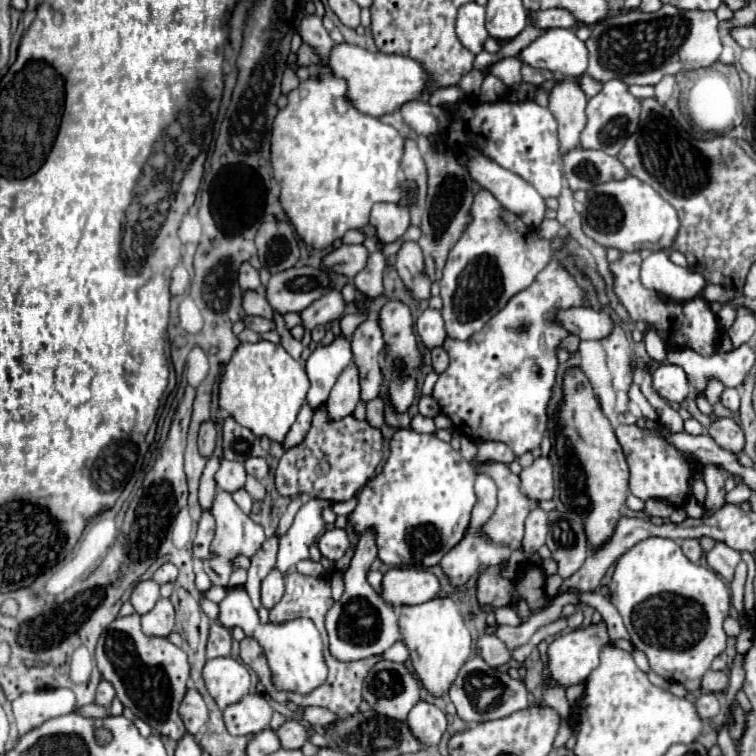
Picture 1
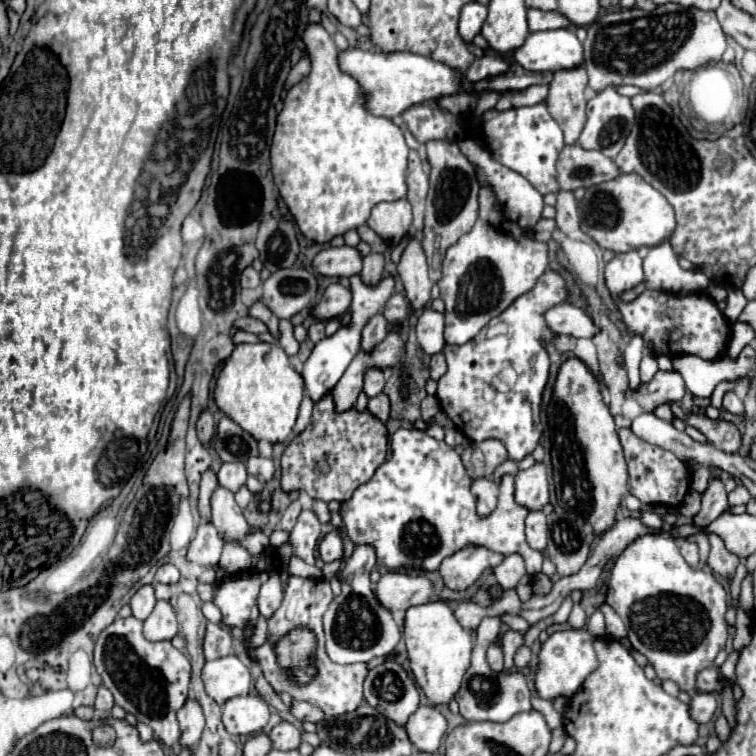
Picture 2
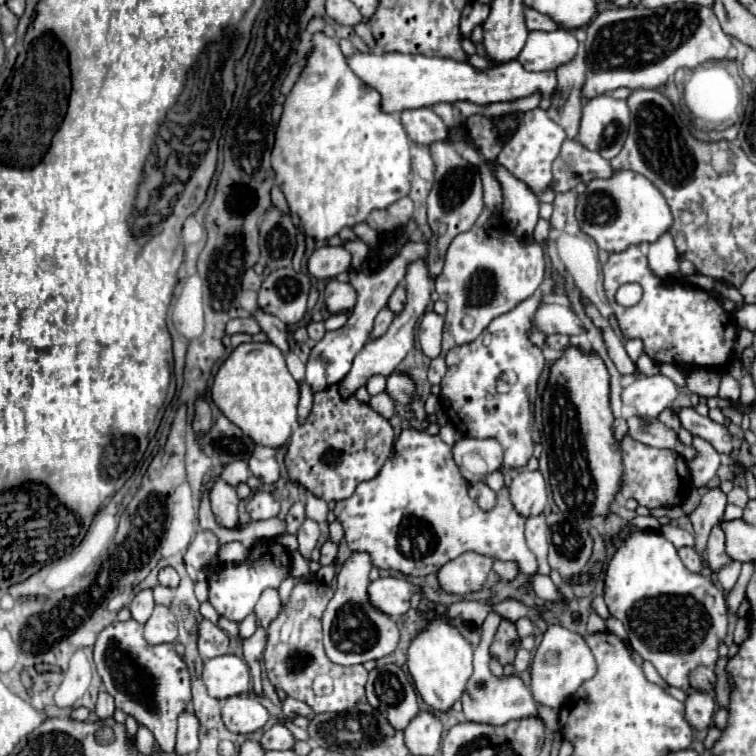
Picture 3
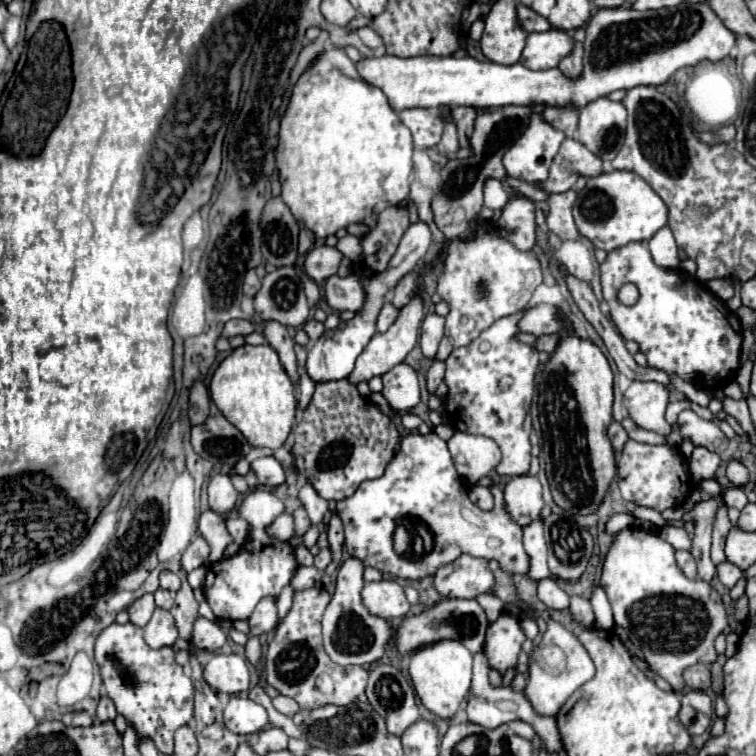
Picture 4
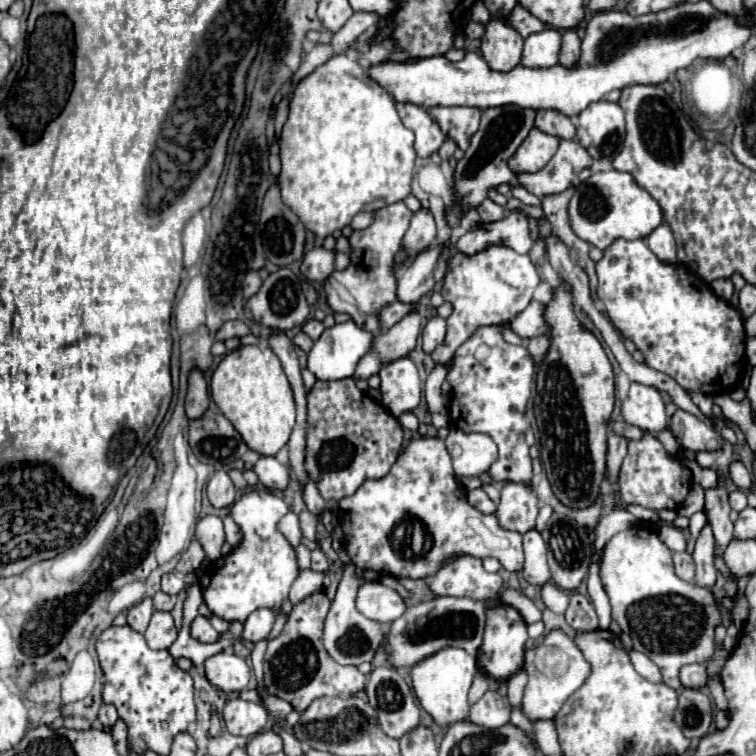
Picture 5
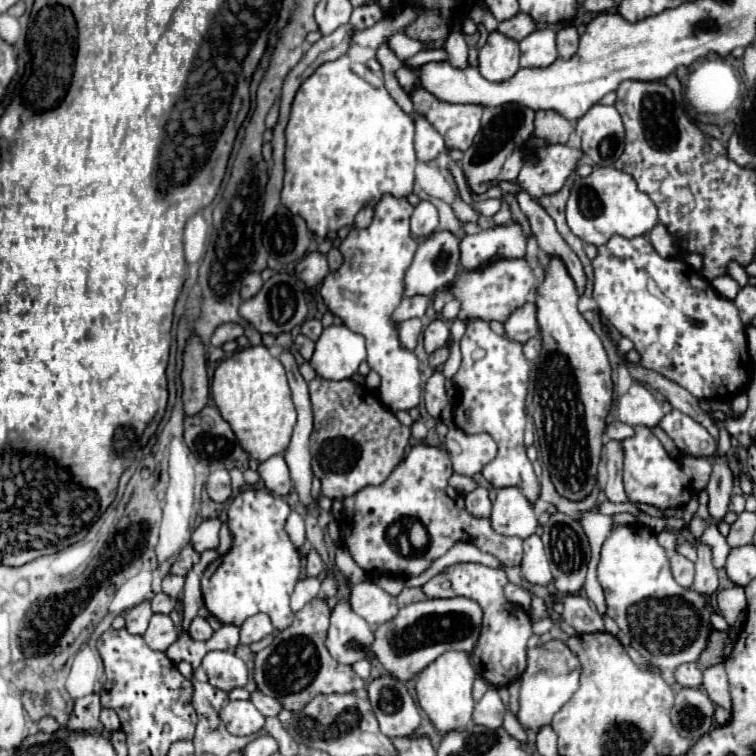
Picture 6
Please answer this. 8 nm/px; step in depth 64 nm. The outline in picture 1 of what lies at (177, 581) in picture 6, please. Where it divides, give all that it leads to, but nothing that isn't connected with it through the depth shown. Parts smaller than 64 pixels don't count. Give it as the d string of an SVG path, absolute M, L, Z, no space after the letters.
M166 562L166 564L162 564L162 566L154 572L154 582L158 582L158 584L174 582L174 580L176 580L176 576L178 576L178 568L176 568L174 564Z

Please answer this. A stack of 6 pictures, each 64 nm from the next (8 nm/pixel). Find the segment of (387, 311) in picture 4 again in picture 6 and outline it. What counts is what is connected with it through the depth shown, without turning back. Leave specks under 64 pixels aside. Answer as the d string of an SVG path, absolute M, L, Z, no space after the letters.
M414 296L414 298L404 298L400 302L400 308L396 308L396 312L392 312L392 320L396 322L404 322L408 318L422 318L426 308L428 308L430 298L428 296Z

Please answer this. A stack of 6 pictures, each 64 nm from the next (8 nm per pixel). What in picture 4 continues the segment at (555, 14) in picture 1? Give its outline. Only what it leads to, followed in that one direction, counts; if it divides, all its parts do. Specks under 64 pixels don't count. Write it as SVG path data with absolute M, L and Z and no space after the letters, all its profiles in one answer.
M518 4L518 18L520 18L520 24L522 28L530 34L530 32L546 32L552 28L552 24L548 20L544 20L544 16L536 14L532 8L524 6L524 4Z

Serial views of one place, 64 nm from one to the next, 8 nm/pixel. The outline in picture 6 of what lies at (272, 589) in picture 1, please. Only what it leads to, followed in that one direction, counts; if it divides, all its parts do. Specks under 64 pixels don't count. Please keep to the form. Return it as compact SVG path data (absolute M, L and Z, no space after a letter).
M256 614L256 616L250 616L244 624L242 624L242 630L240 630L240 642L242 644L252 644L252 642L258 642L262 640L264 636L272 634L274 626L268 618L268 614Z

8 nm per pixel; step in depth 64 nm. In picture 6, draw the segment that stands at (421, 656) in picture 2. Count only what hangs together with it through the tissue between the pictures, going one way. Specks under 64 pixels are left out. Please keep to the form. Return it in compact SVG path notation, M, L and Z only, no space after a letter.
M444 652L438 656L424 672L416 676L416 694L420 708L428 714L428 718L434 722L434 726L448 734L450 730L464 730L472 722L472 682L476 678L476 670L472 668L472 658L468 652Z

